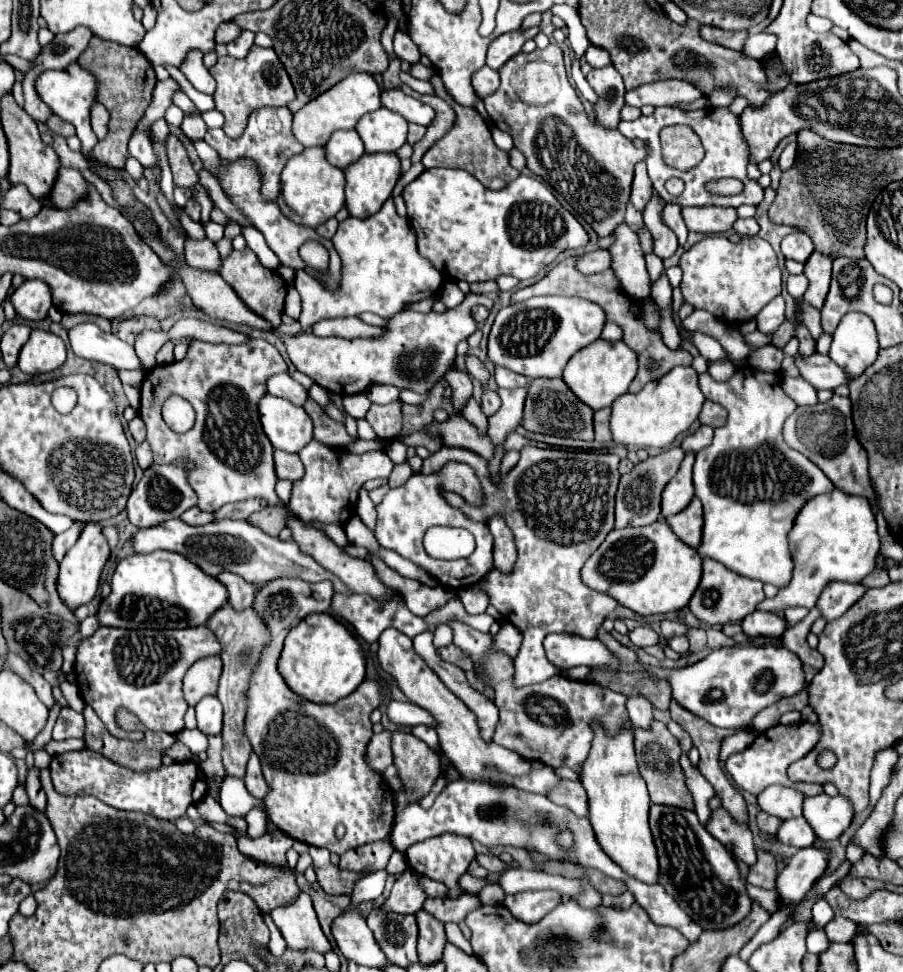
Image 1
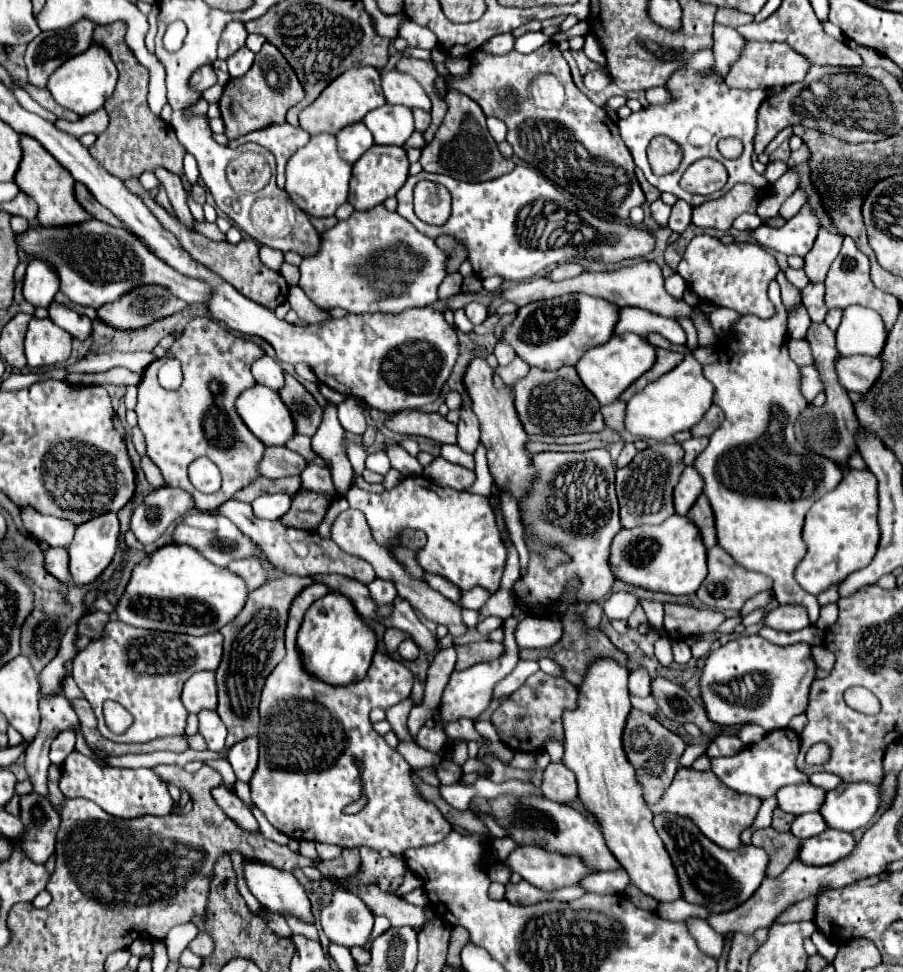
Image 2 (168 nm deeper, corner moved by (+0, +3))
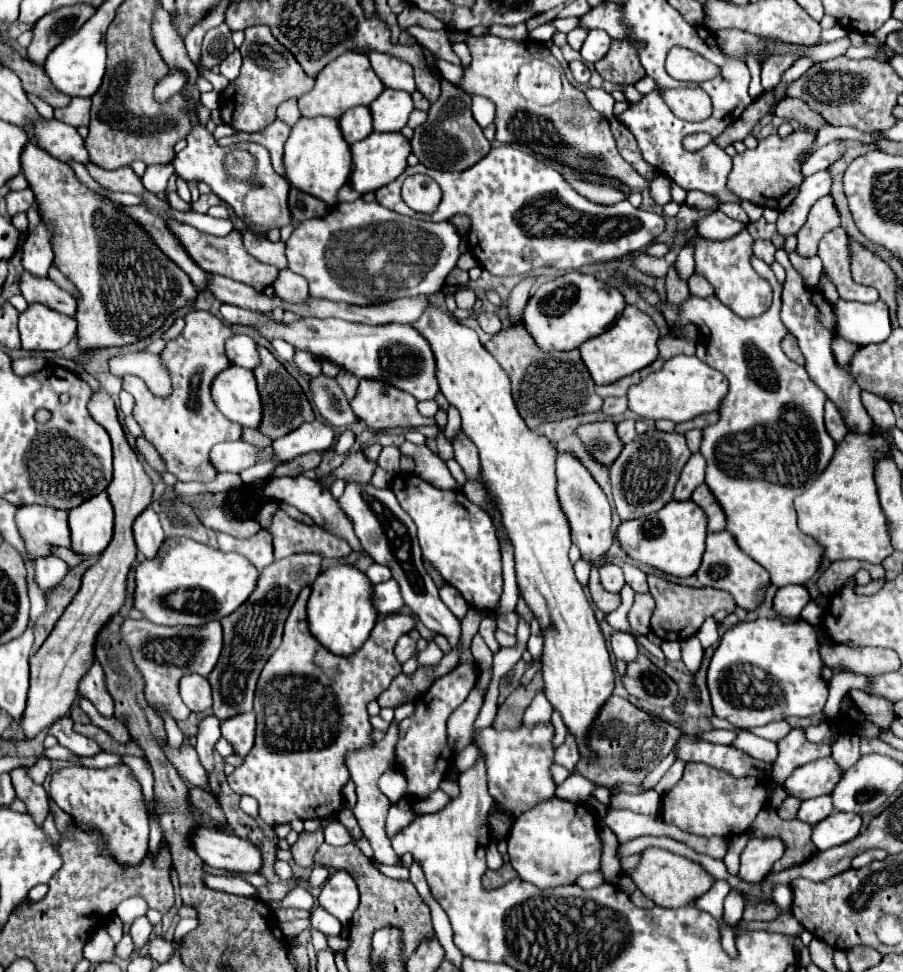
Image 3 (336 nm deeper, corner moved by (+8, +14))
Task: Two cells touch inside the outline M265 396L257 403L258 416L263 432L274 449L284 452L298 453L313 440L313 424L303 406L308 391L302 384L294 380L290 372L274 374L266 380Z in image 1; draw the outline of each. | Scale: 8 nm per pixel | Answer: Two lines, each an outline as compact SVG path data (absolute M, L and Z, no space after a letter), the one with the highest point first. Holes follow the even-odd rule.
M290 372L274 374L266 380L266 392L270 396L285 398L296 406L303 406L308 397L308 391L302 384L294 380Z
M265 394L257 403L263 432L274 449L298 453L313 440L313 424L302 406Z

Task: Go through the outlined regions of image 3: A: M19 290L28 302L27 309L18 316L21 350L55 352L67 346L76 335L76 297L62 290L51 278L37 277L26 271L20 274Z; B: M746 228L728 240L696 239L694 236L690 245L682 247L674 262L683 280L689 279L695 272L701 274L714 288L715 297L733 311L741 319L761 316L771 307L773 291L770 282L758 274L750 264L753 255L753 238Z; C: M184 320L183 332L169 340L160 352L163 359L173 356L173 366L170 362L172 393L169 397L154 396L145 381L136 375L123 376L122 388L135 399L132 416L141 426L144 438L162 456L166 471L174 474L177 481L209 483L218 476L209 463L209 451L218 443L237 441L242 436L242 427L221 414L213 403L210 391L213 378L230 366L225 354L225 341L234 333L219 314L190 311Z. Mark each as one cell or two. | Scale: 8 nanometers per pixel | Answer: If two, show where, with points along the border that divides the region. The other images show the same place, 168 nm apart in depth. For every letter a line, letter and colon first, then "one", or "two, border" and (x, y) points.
A: two, border (28, 304), (34, 302), (44, 303), (57, 312), (73, 317)
B: two, border (692, 243), (693, 269), (695, 271)
C: one

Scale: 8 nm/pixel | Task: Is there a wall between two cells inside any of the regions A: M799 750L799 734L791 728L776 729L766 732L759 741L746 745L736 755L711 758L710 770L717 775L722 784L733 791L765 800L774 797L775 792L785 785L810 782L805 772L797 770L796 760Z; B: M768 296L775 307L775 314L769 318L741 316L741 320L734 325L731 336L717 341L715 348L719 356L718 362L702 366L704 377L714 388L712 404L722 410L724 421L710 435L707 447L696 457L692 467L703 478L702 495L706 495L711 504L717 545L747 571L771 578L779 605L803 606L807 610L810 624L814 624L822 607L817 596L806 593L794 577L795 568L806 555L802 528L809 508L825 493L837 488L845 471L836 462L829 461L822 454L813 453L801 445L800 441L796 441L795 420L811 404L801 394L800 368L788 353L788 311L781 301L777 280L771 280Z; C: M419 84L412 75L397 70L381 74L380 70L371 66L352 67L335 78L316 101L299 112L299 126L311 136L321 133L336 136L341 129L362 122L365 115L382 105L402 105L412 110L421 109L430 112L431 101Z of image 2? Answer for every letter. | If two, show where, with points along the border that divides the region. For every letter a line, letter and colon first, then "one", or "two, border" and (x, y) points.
A: one
B: one
C: two, border (381, 74), (380, 85), (386, 103)

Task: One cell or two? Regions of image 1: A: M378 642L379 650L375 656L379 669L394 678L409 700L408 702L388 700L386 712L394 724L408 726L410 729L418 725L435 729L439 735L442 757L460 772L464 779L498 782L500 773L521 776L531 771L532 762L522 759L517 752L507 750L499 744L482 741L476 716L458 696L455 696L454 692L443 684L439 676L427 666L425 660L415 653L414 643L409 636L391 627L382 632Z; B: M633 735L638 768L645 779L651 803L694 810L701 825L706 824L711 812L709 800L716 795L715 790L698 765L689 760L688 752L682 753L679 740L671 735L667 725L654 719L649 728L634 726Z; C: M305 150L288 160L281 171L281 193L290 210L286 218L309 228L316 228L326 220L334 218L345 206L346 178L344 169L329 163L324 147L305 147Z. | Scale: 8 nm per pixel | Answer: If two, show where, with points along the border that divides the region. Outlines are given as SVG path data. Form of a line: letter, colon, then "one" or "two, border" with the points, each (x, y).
A: two, border (409, 701), (423, 707), (435, 718), (436, 725), (434, 728)
B: two, border (681, 752), (678, 760), (681, 776), (692, 797), (694, 809)
C: one

